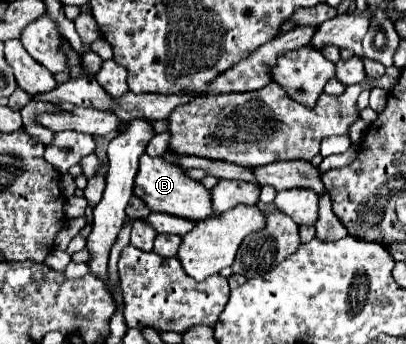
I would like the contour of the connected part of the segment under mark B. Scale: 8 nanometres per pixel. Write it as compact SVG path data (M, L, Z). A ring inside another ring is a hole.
M146 153L140 157L140 167L134 181L134 195L140 197L148 205L148 209L152 207L152 211L160 211L176 217L188 217L192 221L202 221L212 215L208 189L204 189L198 181L188 179L182 167L164 161L164 157L150 157Z

